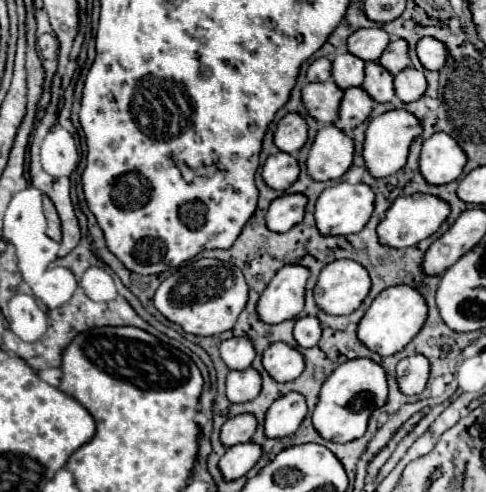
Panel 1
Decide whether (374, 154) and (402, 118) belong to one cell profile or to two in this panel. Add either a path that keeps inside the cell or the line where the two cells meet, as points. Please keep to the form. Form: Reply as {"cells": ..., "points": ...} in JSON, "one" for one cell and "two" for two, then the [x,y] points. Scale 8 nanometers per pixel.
{"cells":"one","points":[[388,136]]}

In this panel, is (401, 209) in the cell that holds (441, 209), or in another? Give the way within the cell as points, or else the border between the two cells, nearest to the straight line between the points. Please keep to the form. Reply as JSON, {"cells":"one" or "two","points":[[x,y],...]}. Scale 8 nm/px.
{"cells":"one","points":[[421,211]]}

